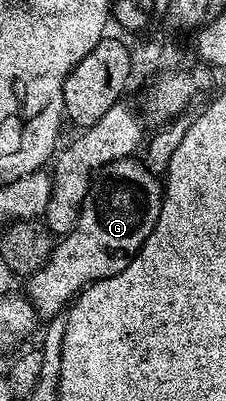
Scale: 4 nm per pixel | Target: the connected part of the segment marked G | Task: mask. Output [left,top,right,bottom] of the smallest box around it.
[25,158,163,318]

